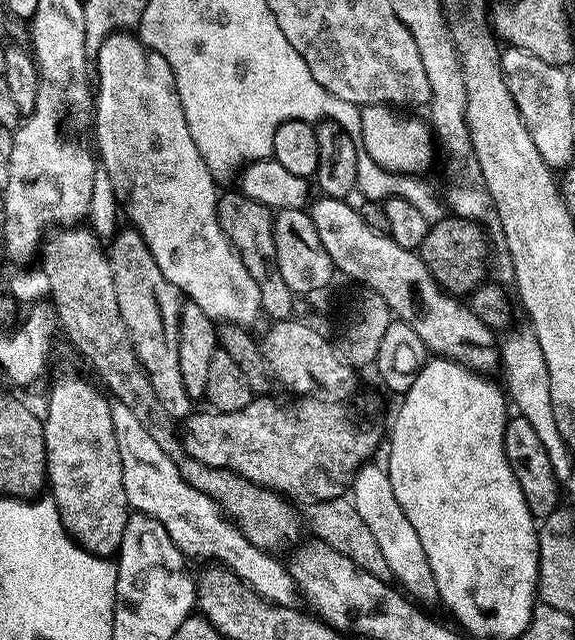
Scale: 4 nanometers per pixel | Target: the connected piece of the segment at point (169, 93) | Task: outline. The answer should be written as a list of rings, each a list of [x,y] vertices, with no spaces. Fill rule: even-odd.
[[[121,32],[111,34],[105,42],[100,43],[95,51],[94,78],[95,81],[96,78],[100,81],[97,86],[96,83],[94,86],[97,146],[95,146],[95,149],[98,151],[98,160],[102,165],[103,173],[108,175],[110,184],[116,193],[116,200],[120,203],[123,213],[126,218],[132,221],[129,223],[139,232],[142,240],[146,240],[146,244],[150,248],[150,256],[154,256],[154,264],[158,264],[162,276],[166,276],[166,280],[174,289],[183,295],[187,301],[198,304],[198,308],[202,308],[202,312],[206,312],[206,316],[210,316],[213,322],[220,324],[227,320],[236,326],[255,327],[256,317],[261,317],[264,314],[264,297],[260,291],[260,285],[254,280],[254,276],[250,276],[250,272],[246,272],[246,264],[242,264],[238,252],[232,247],[232,241],[228,239],[226,232],[222,232],[222,224],[218,220],[218,212],[216,211],[218,201],[217,179],[208,166],[208,159],[202,156],[202,152],[198,152],[198,144],[194,144],[194,136],[190,136],[190,128],[186,124],[184,109],[180,103],[179,96],[176,94],[176,81],[170,64],[166,64],[166,60],[158,52],[154,52],[145,46],[135,33]]]

